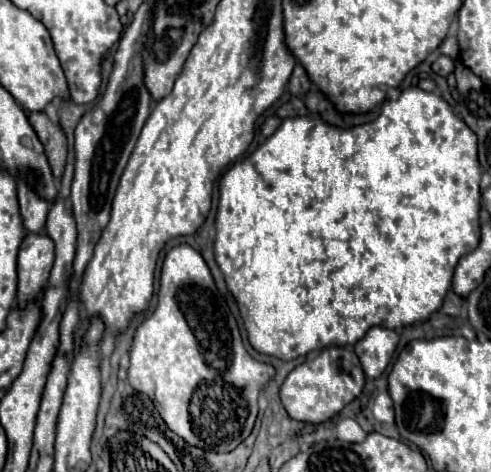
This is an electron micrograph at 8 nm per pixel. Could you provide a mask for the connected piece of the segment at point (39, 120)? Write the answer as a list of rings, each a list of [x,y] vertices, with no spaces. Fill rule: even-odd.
[[[44,111],[28,113],[28,121],[30,121],[32,129],[36,131],[40,143],[44,145],[44,151],[46,151],[54,177],[60,179],[64,173],[64,163],[66,163],[66,137],[64,137],[60,125],[52,123]]]

